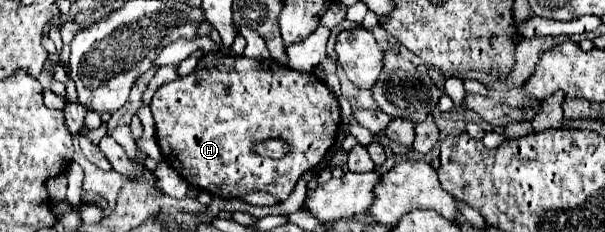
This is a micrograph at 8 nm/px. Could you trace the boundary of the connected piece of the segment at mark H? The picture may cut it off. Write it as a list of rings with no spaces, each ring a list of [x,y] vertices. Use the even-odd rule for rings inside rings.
[[[223,51],[205,53],[199,61],[199,67],[193,73],[161,85],[153,95],[149,107],[153,111],[155,137],[163,159],[189,185],[221,199],[233,199],[253,191],[265,191],[277,197],[279,201],[285,201],[295,189],[299,177],[325,159],[341,127],[341,111],[337,97],[317,75],[293,71],[291,67],[277,65],[277,61],[273,59],[253,61],[249,57],[227,55]],[[185,83],[195,83],[195,101],[193,91],[187,89]],[[265,139],[287,141],[289,153],[283,159],[267,159],[251,153],[251,147]]]

